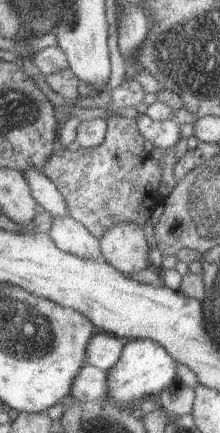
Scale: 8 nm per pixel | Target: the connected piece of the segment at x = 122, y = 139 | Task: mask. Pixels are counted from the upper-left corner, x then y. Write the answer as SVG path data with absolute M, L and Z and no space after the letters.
M116 112L106 119L106 125L106 139L101 145L89 149L58 147L43 167L43 173L62 192L70 208L70 218L84 225L97 239L119 223L136 223L144 227L151 207L157 209L155 205L161 205L162 165L144 149L146 139L138 121Z

